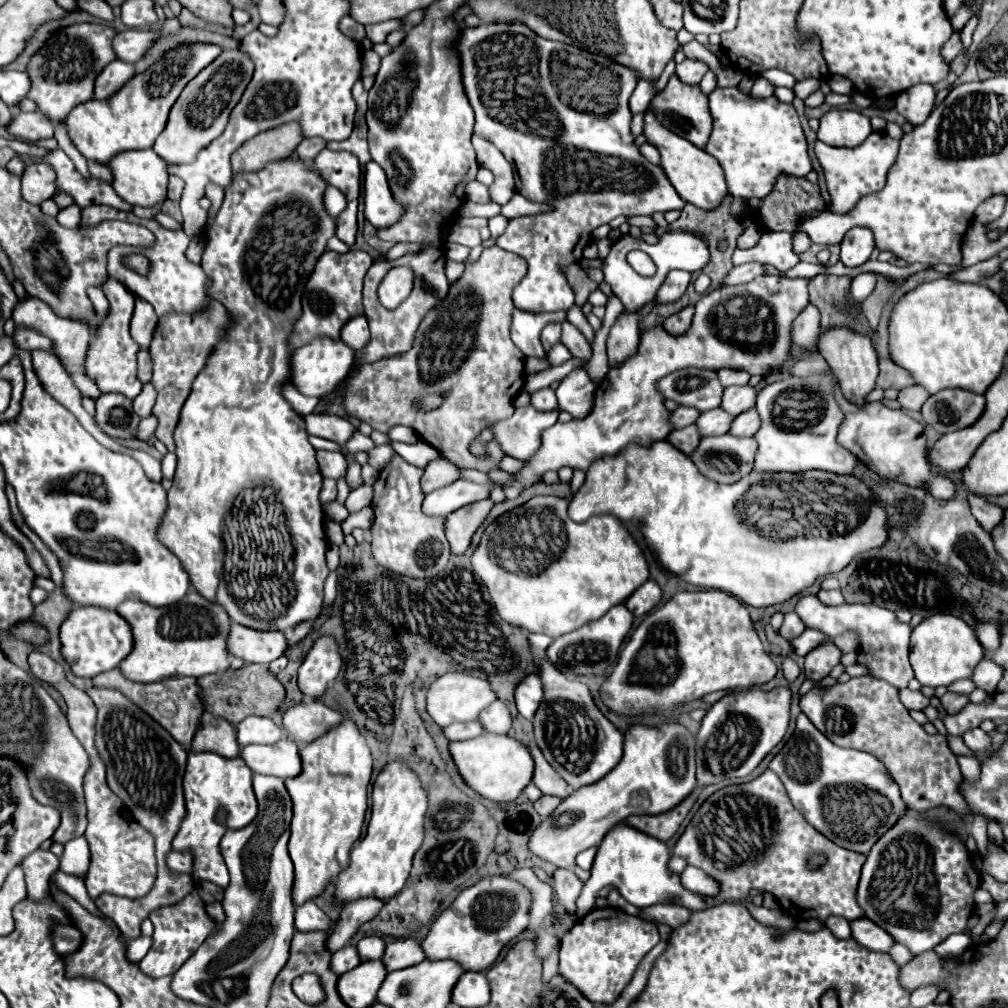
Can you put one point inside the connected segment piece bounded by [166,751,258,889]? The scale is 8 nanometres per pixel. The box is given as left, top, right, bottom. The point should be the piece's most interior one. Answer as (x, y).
(211, 782)

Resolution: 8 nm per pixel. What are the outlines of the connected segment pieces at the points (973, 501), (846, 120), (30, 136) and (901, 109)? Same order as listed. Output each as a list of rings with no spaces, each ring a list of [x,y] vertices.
[[[968,495],[968,503],[970,503],[970,511],[976,517],[976,521],[982,525],[984,531],[992,531],[992,527],[996,527],[996,523],[1000,523],[1000,519],[1004,517],[1004,509],[994,505],[992,501],[988,501],[982,495]]]
[[[830,109],[820,119],[818,139],[834,147],[856,147],[872,133],[870,119],[844,109]]]
[[[40,111],[36,113],[18,113],[12,125],[8,125],[8,133],[26,141],[40,141],[54,137],[54,123],[44,119]]]
[[[916,85],[896,97],[896,111],[914,127],[922,125],[934,109],[932,85]]]

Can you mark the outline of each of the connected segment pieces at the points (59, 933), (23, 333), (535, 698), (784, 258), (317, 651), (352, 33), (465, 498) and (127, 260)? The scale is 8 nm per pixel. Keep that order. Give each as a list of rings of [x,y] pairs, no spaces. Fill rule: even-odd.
[[[58,927],[54,935],[54,949],[58,955],[72,955],[80,949],[82,943],[82,931],[74,927]]]
[[[18,325],[18,327],[16,327],[16,333],[12,335],[12,339],[14,339],[14,343],[16,343],[18,349],[28,349],[28,351],[40,349],[40,351],[54,353],[54,343],[52,343],[52,339],[40,335],[38,331],[34,331],[34,329],[30,329],[30,327]]]
[[[532,673],[516,687],[516,705],[520,715],[532,721],[540,701],[542,701],[542,683],[540,683],[540,677]]]
[[[774,231],[774,233],[764,233],[762,239],[758,241],[756,247],[750,249],[736,249],[732,255],[732,263],[748,263],[748,261],[760,261],[760,263],[770,263],[778,271],[788,271],[798,263],[796,253],[792,251],[792,233],[786,231]]]
[[[320,637],[298,671],[298,687],[306,697],[322,697],[342,667],[338,645],[332,637]]]
[[[344,17],[344,19],[340,19],[340,31],[346,35],[346,37],[354,37],[356,41],[358,41],[359,45],[362,46],[362,41],[364,41],[364,37],[366,37],[366,31],[364,31],[364,25],[360,25],[360,23],[356,23],[352,17]]]
[[[456,481],[448,487],[436,489],[426,495],[424,499],[424,513],[426,515],[450,515],[452,511],[488,499],[492,491],[492,485],[480,485],[472,481]]]
[[[126,255],[124,259],[122,259],[122,263],[128,267],[128,269],[132,269],[132,271],[136,271],[138,275],[146,275],[148,271],[150,271],[150,261],[144,257],[144,255]]]

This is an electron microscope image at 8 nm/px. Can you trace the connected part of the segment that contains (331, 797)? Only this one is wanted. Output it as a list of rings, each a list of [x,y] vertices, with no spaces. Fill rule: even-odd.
[[[350,719],[320,739],[308,743],[302,751],[304,771],[300,777],[286,779],[294,803],[290,857],[294,861],[294,905],[302,905],[322,895],[326,885],[350,863],[350,849],[362,835],[362,823],[368,809],[368,781],[372,775],[370,749]]]

